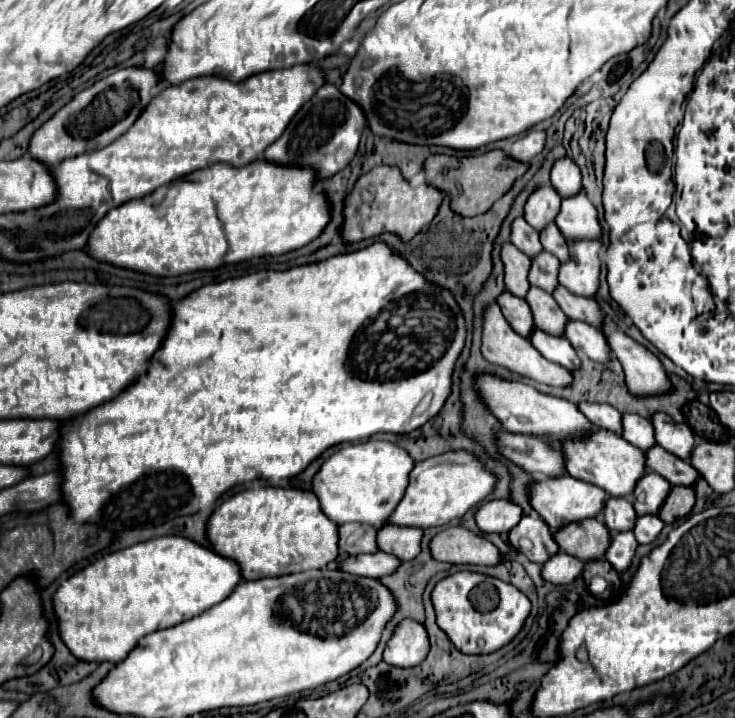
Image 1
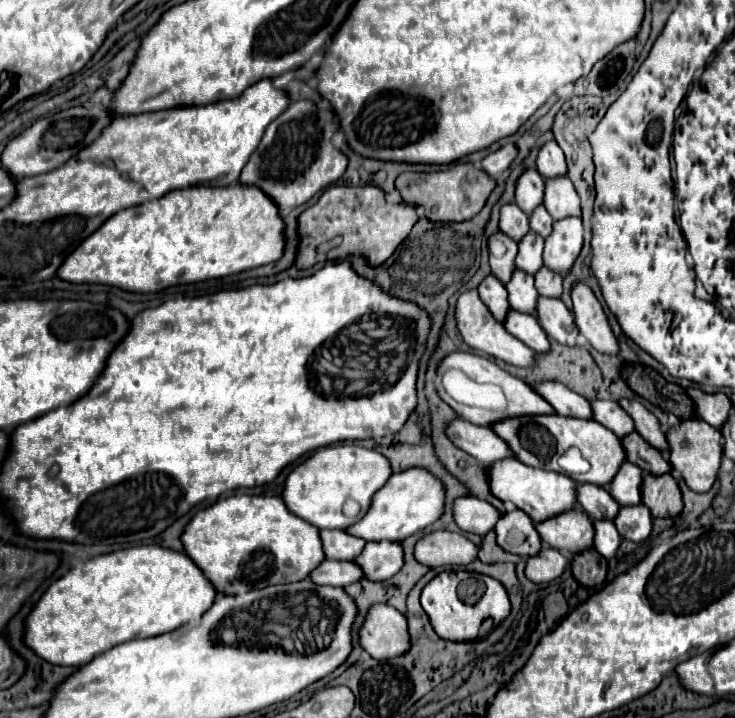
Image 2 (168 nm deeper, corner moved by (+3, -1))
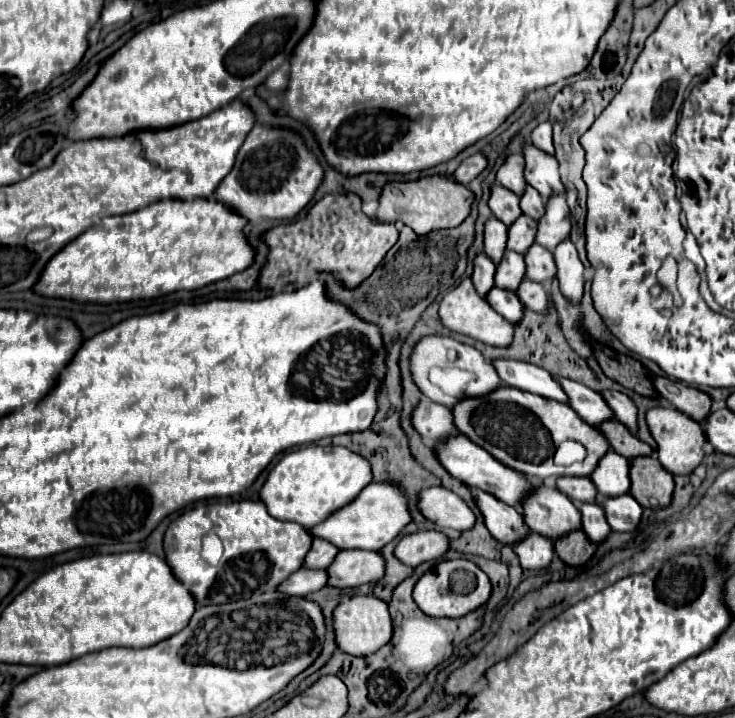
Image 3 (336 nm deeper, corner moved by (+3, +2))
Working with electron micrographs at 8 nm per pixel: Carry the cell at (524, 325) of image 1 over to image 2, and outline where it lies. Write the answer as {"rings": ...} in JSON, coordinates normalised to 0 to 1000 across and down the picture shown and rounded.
{"rings":[[[664,384],[650,398],[650,409],[653,409],[656,421],[664,426],[664,432],[669,435],[669,440],[678,448],[686,448],[686,440],[691,440],[691,435],[694,435],[691,407],[688,407],[686,396],[680,396],[680,390],[675,390],[672,384]]]}

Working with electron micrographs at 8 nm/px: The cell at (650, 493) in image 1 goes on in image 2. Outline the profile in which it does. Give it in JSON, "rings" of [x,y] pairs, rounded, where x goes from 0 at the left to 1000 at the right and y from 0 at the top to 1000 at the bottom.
{"rings":[[[852,643],[833,669],[830,688],[844,699],[844,705],[868,705],[873,702],[873,666],[876,657],[865,652],[865,646]]]}

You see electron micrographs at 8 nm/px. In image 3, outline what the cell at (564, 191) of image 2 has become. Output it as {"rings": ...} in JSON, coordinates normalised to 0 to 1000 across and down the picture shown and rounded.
{"rings":[[[724,196],[713,199],[713,221],[716,221],[716,235],[713,235],[713,249],[735,266],[737,277],[746,277],[754,266],[767,269],[767,258],[759,244],[759,224],[740,213],[737,208],[729,208]]]}

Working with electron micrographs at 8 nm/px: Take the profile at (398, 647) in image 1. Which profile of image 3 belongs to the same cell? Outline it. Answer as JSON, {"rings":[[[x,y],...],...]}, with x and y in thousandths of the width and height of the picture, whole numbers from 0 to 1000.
{"rings":[[[479,829],[465,831],[460,845],[452,854],[454,859],[454,890],[457,901],[473,912],[503,912],[525,898],[533,887],[533,862],[528,843],[506,829]]]}

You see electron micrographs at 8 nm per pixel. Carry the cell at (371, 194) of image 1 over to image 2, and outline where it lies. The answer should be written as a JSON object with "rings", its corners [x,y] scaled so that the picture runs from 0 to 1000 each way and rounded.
{"rings":[[[449,259],[427,287],[408,298],[405,320],[411,326],[411,337],[438,337],[438,359],[454,362],[493,354],[506,370],[514,370],[533,357],[541,340],[569,309],[566,292],[569,290],[563,284],[525,281],[525,267],[517,259]]]}

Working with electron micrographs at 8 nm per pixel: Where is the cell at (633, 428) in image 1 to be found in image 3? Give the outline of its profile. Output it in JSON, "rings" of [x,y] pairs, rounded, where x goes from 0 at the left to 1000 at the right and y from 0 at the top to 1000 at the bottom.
{"rings":[[[756,525],[756,531],[762,531],[762,539],[767,542],[767,547],[773,547],[773,564],[800,592],[814,592],[814,589],[835,581],[830,567],[824,564],[824,558],[803,539],[784,533],[778,528],[767,528],[767,525]]]}

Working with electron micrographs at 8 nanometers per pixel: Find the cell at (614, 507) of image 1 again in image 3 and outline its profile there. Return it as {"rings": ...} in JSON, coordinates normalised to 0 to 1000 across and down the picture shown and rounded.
{"rings":[[[759,664],[756,678],[781,701],[814,701],[814,684],[803,664]]]}

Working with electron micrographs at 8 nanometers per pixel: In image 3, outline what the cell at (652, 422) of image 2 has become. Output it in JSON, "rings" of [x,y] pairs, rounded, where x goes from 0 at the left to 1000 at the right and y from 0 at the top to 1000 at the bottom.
{"rings":[[[819,545],[816,550],[833,570],[835,581],[863,603],[865,600],[865,567],[863,567],[860,556],[844,545]]]}

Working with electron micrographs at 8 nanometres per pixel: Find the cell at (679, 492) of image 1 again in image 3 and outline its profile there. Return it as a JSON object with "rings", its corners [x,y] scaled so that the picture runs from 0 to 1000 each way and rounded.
{"rings":[[[863,636],[857,639],[857,689],[873,703],[884,709],[909,706],[914,698],[917,667],[898,648],[895,639],[887,636]]]}

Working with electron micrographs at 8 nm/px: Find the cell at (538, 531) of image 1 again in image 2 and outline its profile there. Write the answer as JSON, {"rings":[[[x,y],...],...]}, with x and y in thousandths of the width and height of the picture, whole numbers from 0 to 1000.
{"rings":[[[707,710],[688,713],[672,738],[678,747],[675,749],[678,758],[688,769],[721,777],[721,774],[729,774],[737,763],[737,752],[735,752],[735,744],[729,741],[727,727],[721,724],[718,716]]]}

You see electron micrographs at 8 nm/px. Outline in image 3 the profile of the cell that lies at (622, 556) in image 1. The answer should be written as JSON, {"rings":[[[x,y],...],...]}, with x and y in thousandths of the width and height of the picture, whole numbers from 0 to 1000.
{"rings":[[[786,701],[786,709],[789,709],[789,717],[792,717],[792,737],[795,737],[795,742],[808,756],[822,753],[827,748],[827,742],[830,742],[830,734],[824,728],[819,706],[811,703],[811,701]]]}

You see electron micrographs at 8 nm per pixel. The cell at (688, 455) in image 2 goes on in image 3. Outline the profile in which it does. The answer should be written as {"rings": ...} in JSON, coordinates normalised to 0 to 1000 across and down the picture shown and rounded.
{"rings":[[[887,567],[879,572],[879,589],[890,614],[895,617],[895,639],[909,659],[933,662],[958,642],[958,628],[955,628],[955,620],[961,617],[958,597],[936,578],[912,567]]]}

